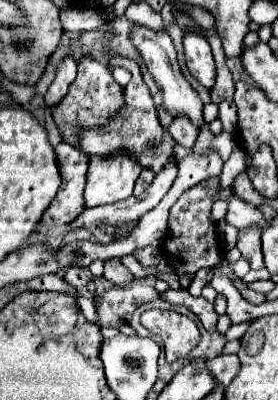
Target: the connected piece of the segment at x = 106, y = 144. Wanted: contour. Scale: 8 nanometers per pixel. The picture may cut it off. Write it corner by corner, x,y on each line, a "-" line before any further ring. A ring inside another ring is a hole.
113,56
111,58
111,67
127,68
133,78
131,82
123,88
123,100
125,104
119,108
119,112
111,118
111,122
107,126
99,126
99,128
79,128
77,130
77,138
81,144
81,150
87,154
99,154
99,156
107,156
113,150
129,150
137,162
141,162
143,168
161,168
167,158
173,158
173,142
171,142
171,134
159,126
157,120
157,110
153,104
153,98
149,94
149,88
143,82
143,76
137,62
123,58
123,56

